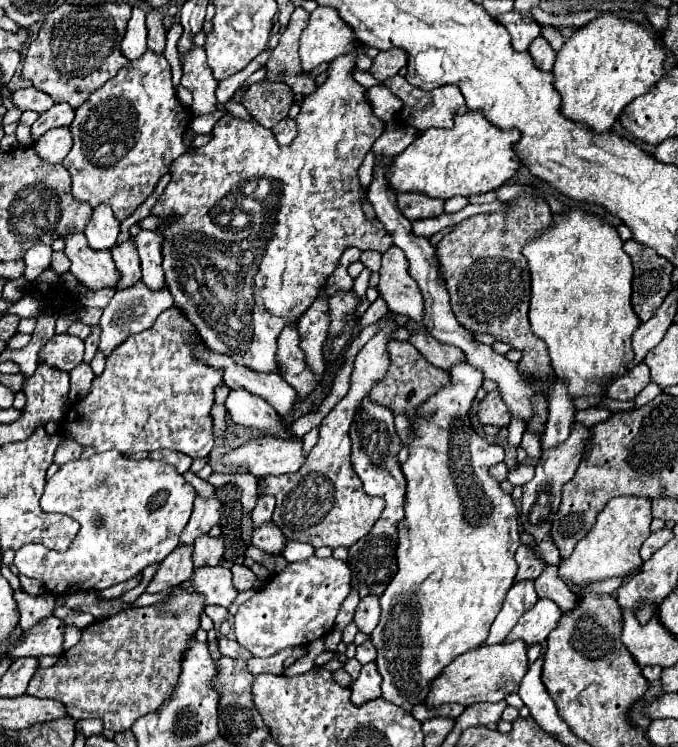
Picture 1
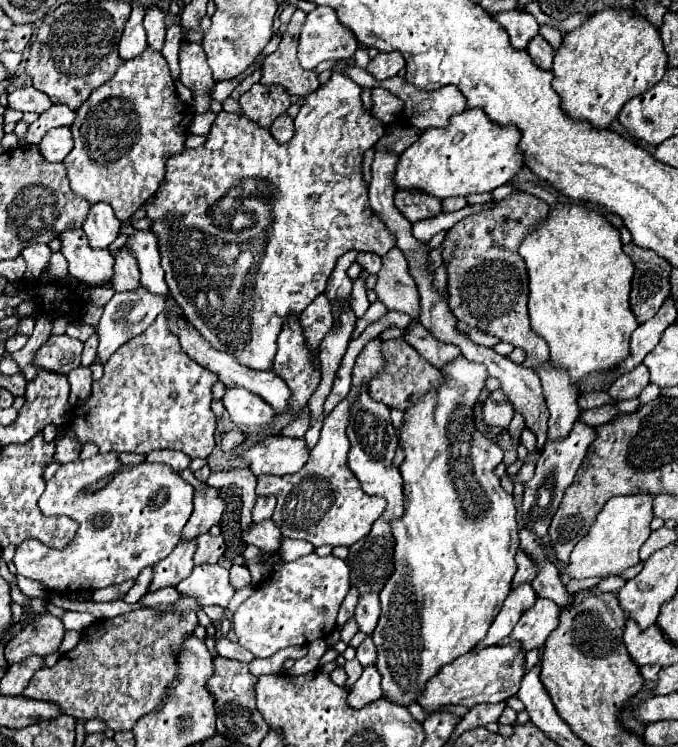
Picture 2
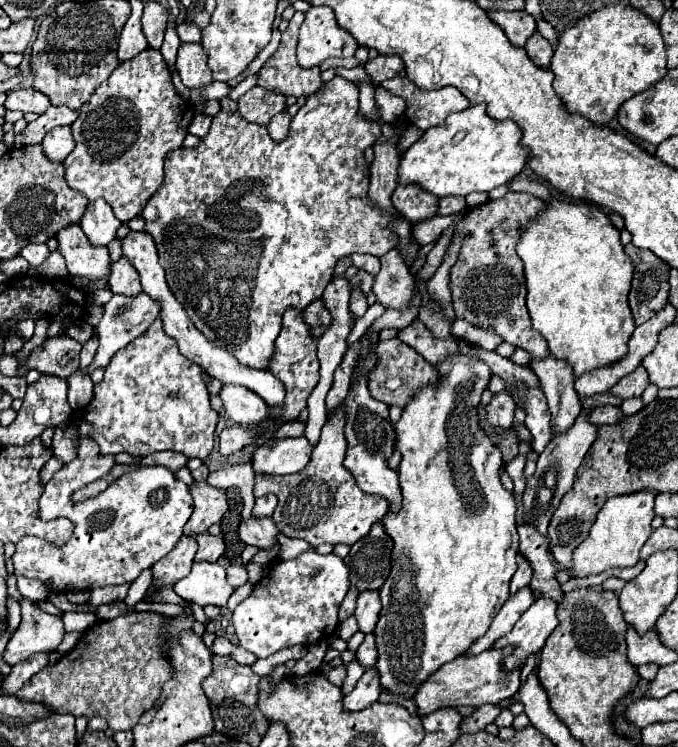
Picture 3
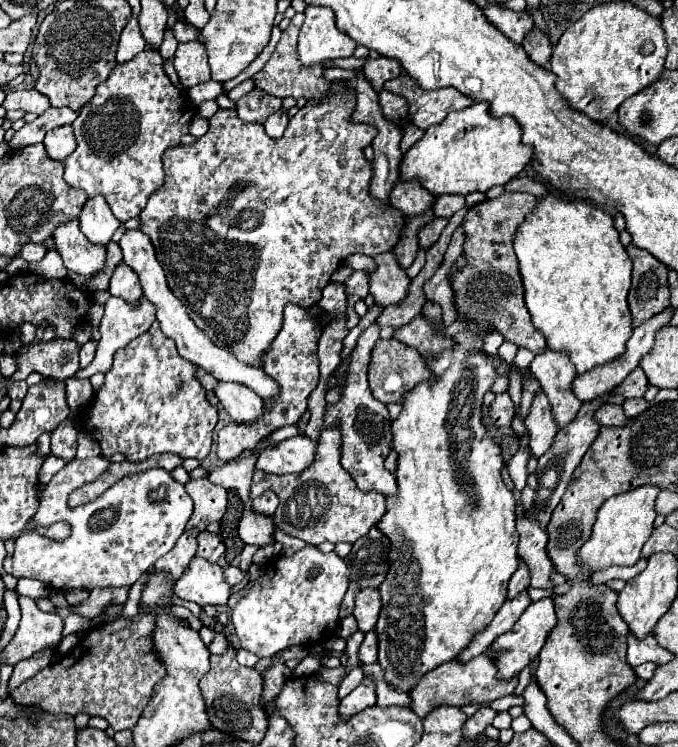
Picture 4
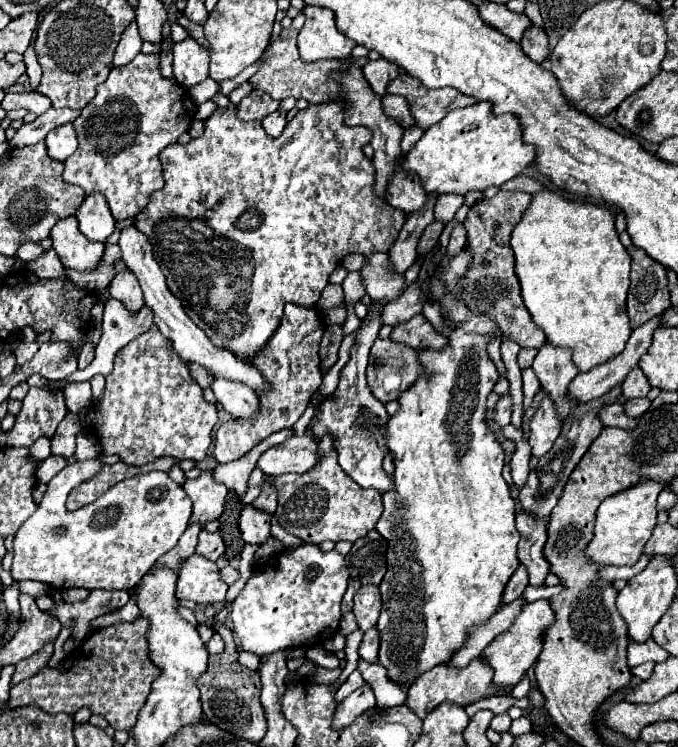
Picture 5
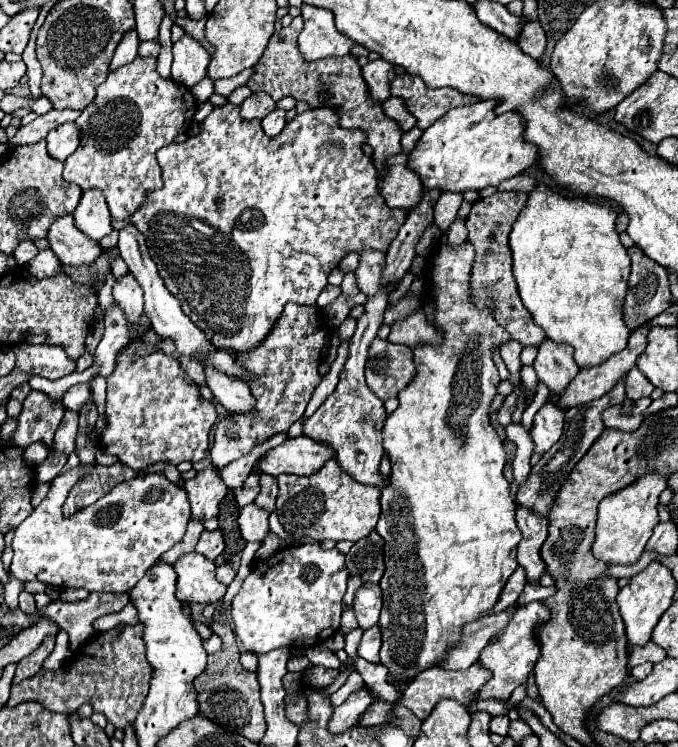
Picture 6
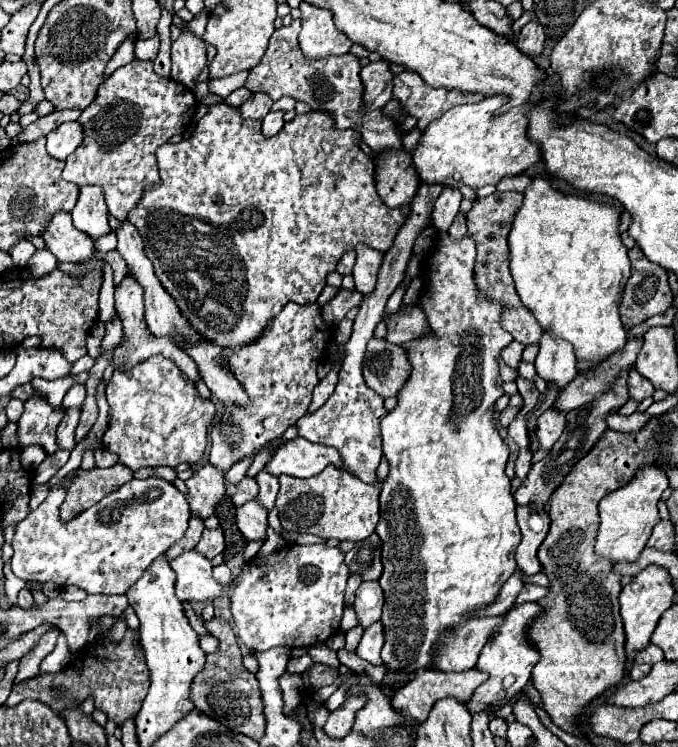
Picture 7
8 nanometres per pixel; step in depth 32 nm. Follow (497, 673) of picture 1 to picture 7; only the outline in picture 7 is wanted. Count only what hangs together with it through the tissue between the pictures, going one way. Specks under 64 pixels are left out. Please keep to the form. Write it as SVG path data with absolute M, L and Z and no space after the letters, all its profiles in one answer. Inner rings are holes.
M472 668L468 672L438 672L438 670L426 670L426 672L420 672L414 680L410 680L404 686L400 686L398 690L394 690L394 694L392 694L392 708L396 712L406 712L416 722L424 722L436 700L446 698L446 696L456 696L458 700L466 702L468 696L472 696L474 690L484 682L484 678L486 678L486 674L480 672L480 670L476 670L476 668Z

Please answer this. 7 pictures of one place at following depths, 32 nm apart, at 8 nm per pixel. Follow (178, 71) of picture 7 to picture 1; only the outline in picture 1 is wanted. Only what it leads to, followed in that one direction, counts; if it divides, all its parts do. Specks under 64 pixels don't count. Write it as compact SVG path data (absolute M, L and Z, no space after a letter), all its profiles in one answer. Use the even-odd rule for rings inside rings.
M192 46L188 54L182 56L182 86L186 86L192 96L194 114L208 114L216 110L216 86L218 82L212 76L212 70L206 62L206 52L200 46Z

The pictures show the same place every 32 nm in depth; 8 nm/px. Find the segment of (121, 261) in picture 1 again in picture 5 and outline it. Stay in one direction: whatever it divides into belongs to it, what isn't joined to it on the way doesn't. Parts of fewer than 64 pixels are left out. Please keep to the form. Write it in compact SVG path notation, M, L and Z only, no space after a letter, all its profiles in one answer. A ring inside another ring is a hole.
M130 270L114 276L112 286L110 286L110 296L120 300L128 308L128 312L140 312L140 308L144 304L142 288Z

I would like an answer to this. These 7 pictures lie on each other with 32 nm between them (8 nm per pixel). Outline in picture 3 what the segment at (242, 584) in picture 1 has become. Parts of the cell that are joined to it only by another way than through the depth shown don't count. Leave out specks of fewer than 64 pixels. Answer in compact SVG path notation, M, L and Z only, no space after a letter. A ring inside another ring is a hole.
M228 566L226 572L228 572L228 582L230 582L234 588L238 588L238 586L242 586L242 584L248 582L248 572L246 572L246 568L242 568L242 566Z

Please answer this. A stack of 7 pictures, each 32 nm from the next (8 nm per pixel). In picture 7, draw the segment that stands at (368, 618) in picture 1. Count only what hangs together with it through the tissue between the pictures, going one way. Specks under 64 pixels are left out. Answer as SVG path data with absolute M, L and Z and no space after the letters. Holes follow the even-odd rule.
M362 582L360 588L356 590L356 600L354 608L358 614L358 622L368 628L376 620L380 620L384 606L384 592L378 582Z

